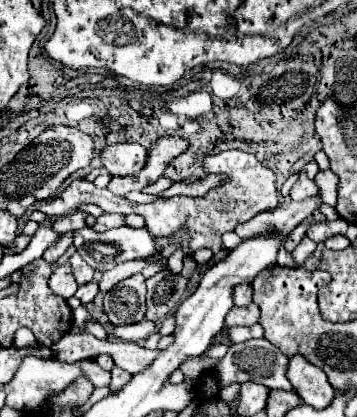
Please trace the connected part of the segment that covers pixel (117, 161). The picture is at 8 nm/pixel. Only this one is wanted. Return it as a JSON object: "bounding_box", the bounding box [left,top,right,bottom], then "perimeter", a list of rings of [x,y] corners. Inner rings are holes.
{"bounding_box":[101,142,147,176],"perimeter":[[[117,142],[107,144],[101,150],[101,164],[109,174],[127,176],[143,168],[147,160],[147,150],[137,142]]]}

